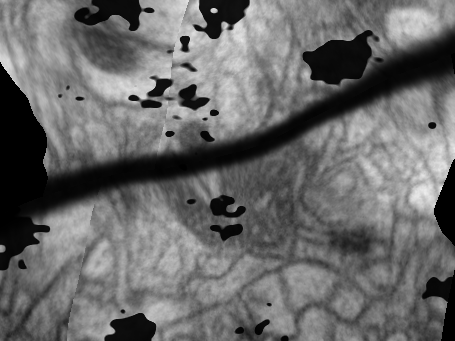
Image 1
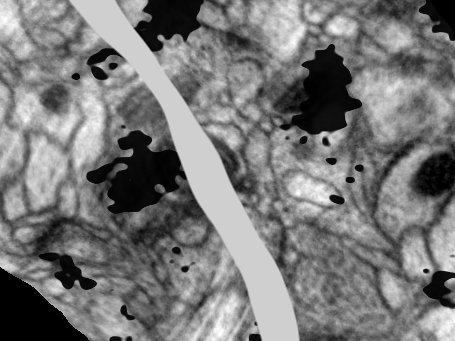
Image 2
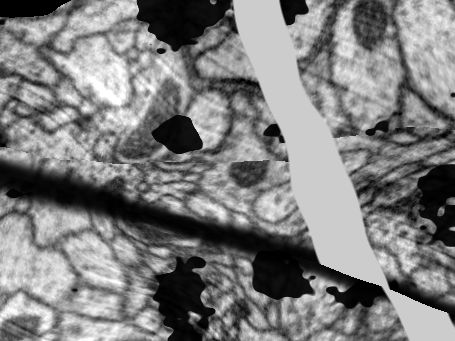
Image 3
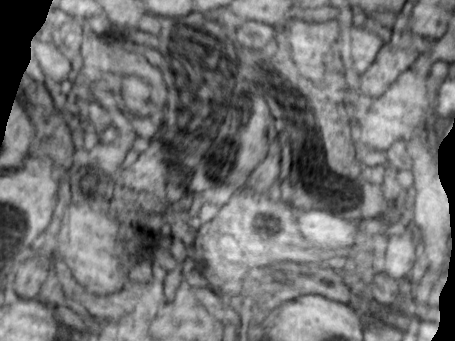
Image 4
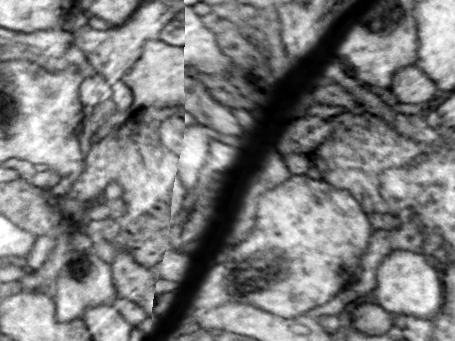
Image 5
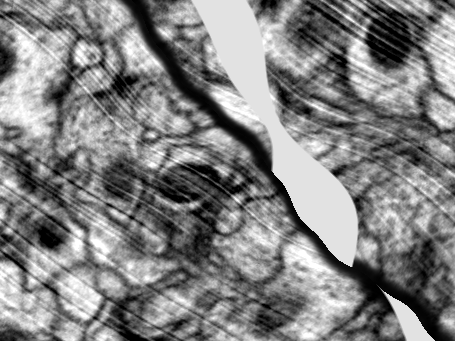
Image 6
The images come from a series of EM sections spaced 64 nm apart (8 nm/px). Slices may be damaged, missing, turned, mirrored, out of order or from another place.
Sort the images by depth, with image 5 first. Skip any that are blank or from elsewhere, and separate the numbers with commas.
5, 6, 2, 3, 1, 4

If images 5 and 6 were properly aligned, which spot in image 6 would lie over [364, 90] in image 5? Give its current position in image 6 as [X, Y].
[403, 125]

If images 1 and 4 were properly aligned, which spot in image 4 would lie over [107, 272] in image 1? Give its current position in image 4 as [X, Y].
[359, 41]

